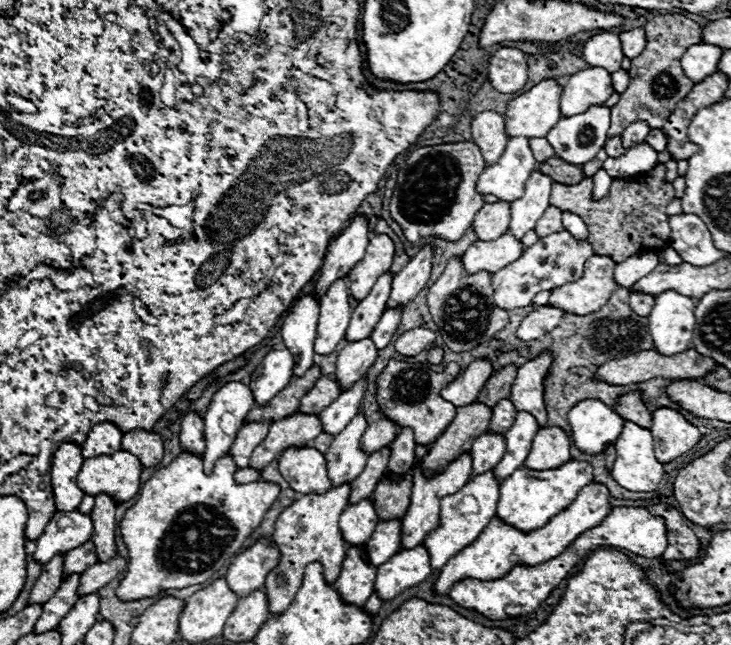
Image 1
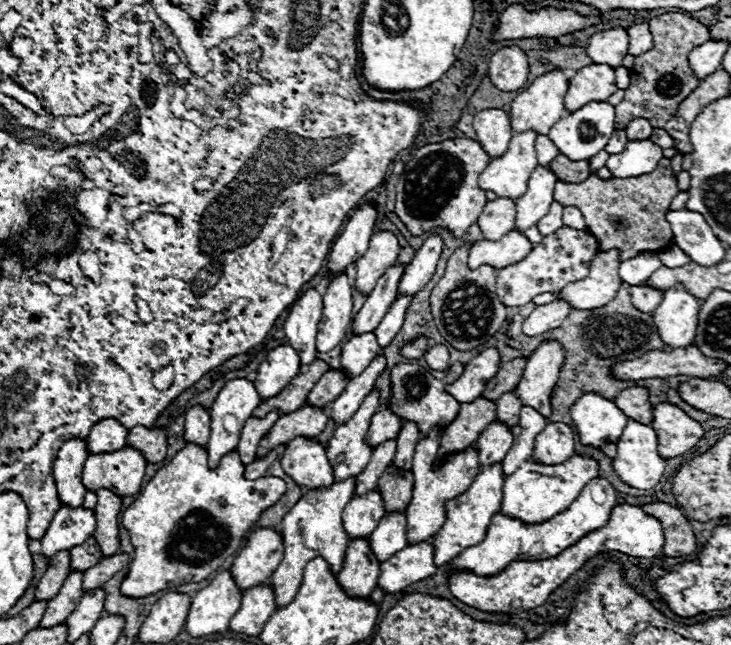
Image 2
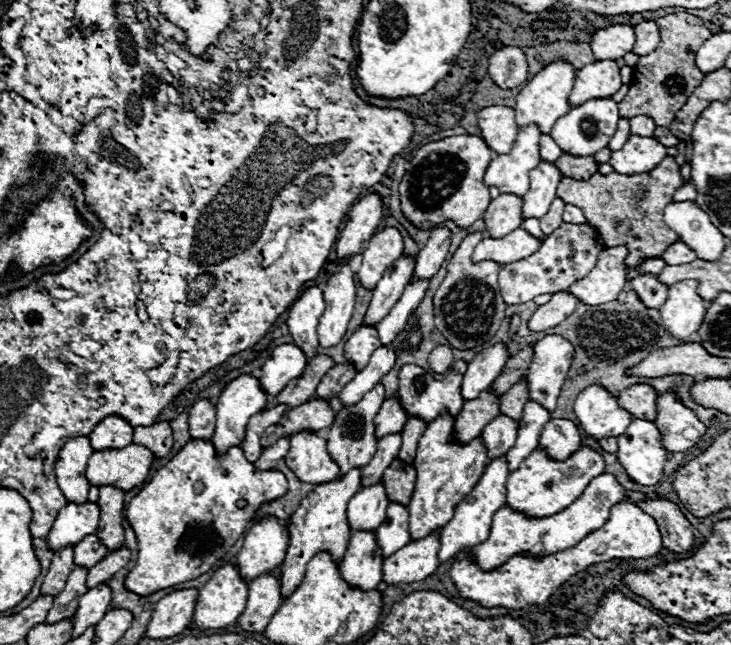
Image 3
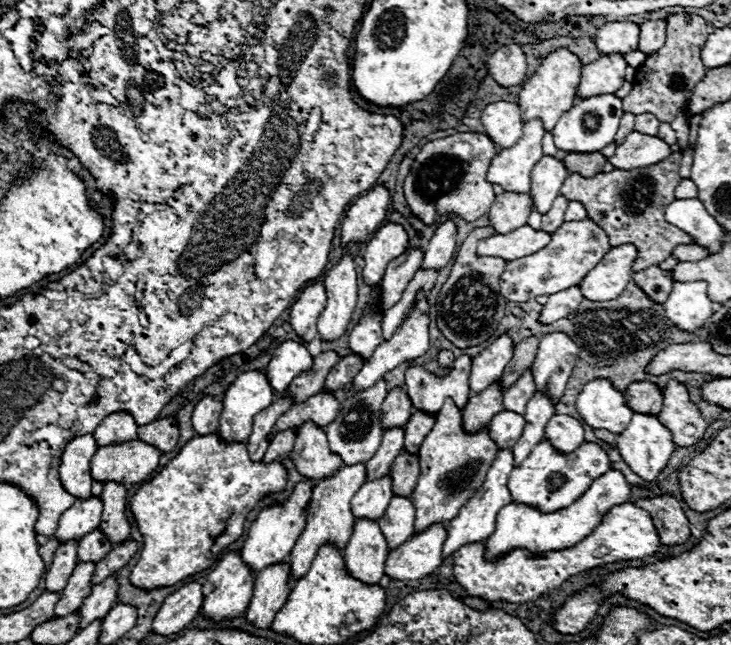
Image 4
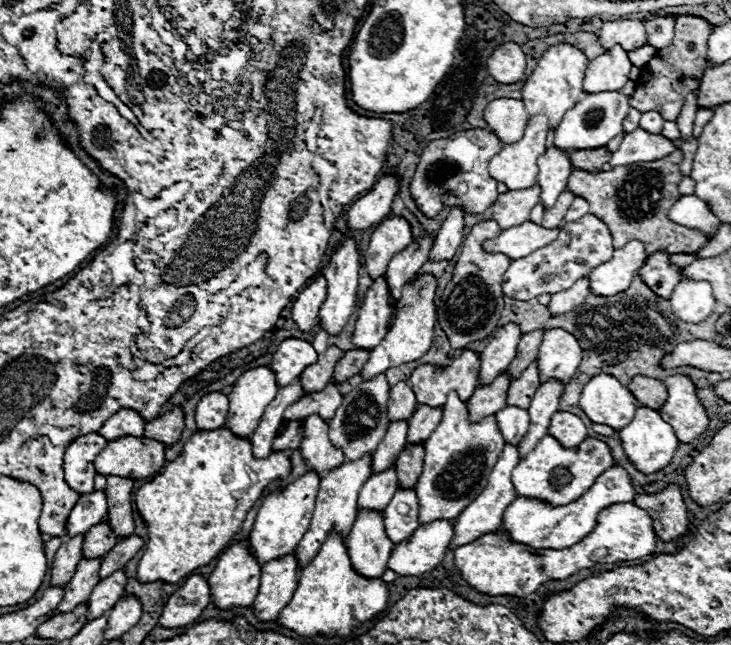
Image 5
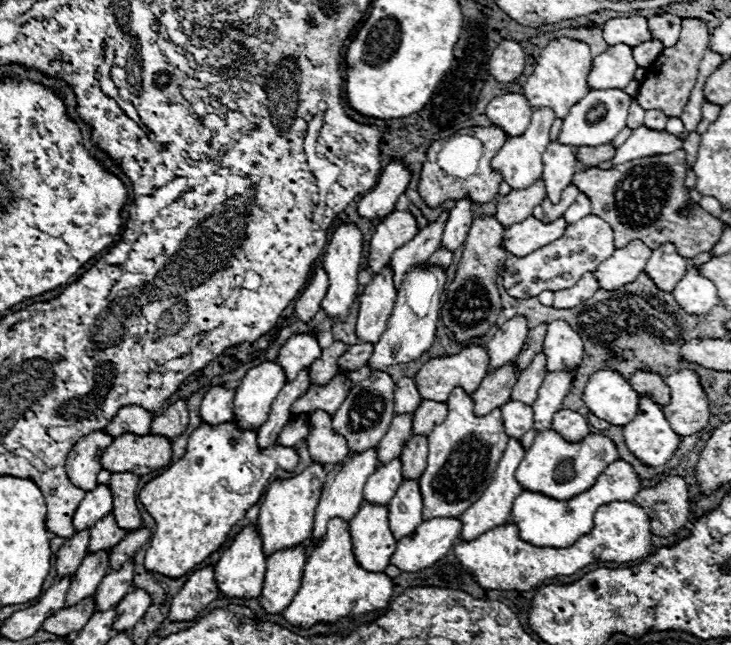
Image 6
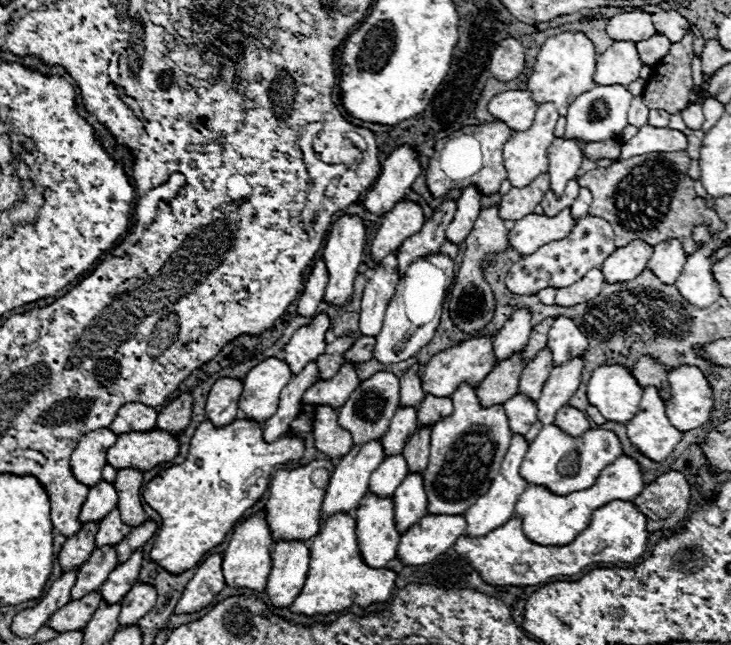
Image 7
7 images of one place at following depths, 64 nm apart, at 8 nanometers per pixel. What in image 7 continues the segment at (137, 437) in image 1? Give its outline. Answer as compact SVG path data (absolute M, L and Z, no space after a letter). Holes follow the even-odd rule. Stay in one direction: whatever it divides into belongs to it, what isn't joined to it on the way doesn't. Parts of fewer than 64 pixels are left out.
M184 392L182 396L174 398L164 410L160 410L156 428L160 430L168 430L172 434L180 434L186 430L186 426L190 424L190 416L192 416L192 394Z

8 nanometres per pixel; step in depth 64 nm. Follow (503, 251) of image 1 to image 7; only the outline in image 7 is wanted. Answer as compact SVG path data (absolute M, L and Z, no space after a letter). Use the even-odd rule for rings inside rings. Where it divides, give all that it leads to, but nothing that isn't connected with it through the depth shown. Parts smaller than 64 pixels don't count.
M564 208L556 216L530 214L514 222L514 228L508 232L508 244L520 254L532 254L548 242L566 238L576 226L570 208Z

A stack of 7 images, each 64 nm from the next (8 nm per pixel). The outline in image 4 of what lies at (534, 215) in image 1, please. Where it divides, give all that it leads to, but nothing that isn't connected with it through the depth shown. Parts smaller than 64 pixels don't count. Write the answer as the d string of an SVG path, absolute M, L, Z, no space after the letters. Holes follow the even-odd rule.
M542 156L538 160L534 174L532 174L530 192L534 196L534 208L540 214L546 214L552 208L552 202L560 194L560 188L568 176L570 176L570 172L560 158Z

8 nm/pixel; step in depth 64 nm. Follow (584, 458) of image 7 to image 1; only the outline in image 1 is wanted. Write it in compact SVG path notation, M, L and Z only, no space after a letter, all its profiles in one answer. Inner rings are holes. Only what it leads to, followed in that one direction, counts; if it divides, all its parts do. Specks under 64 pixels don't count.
M568 460L560 468L552 470L530 470L518 468L512 476L508 476L500 486L500 500L496 508L496 516L504 522L516 526L518 530L536 530L544 526L550 518L562 512L570 502L578 496L580 488L594 480L594 468L582 460Z

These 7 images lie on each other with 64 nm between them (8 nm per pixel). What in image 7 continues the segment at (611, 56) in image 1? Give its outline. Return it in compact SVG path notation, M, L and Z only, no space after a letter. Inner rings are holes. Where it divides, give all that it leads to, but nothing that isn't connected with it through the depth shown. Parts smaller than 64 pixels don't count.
M622 12L608 20L606 32L614 40L646 40L656 34L652 14L648 12Z

